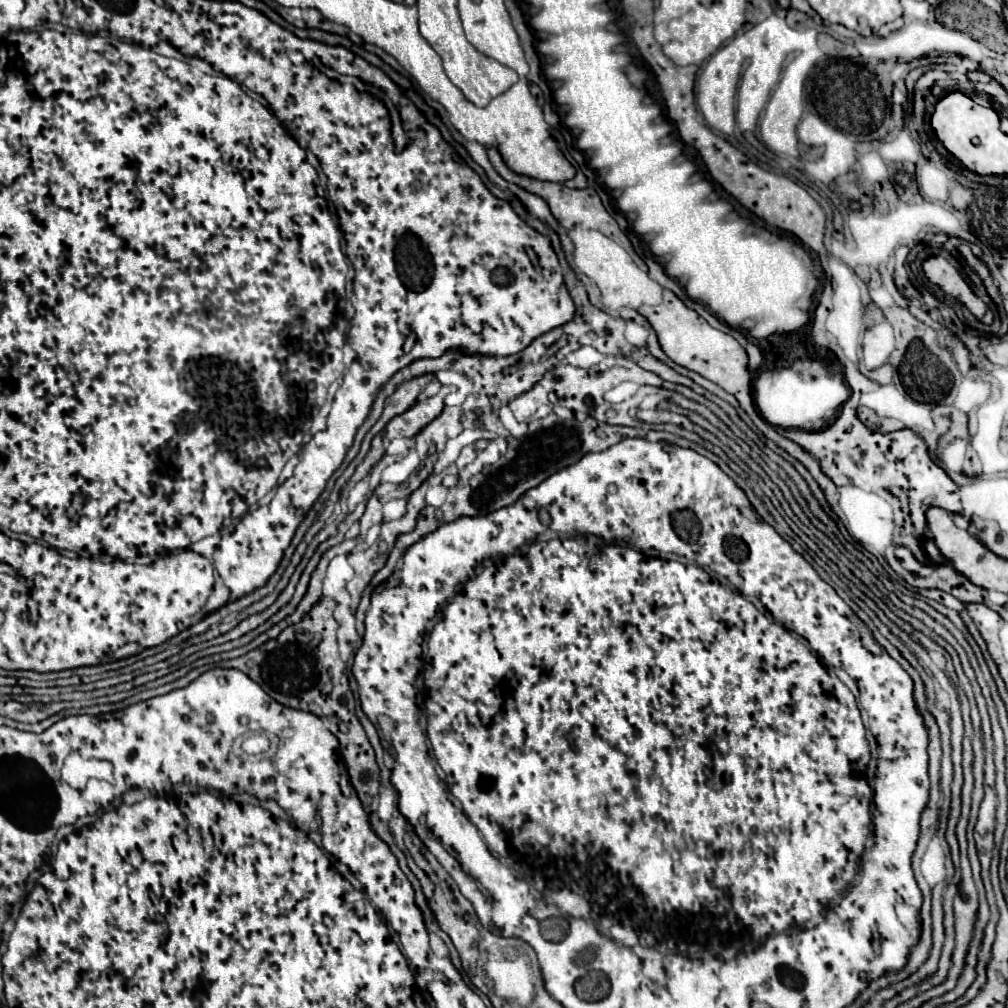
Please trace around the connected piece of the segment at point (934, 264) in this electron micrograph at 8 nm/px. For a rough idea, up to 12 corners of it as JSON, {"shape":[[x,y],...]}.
{"shape":[[932,256],[922,270],[932,284],[960,300],[982,324],[988,306],[946,258]]}

